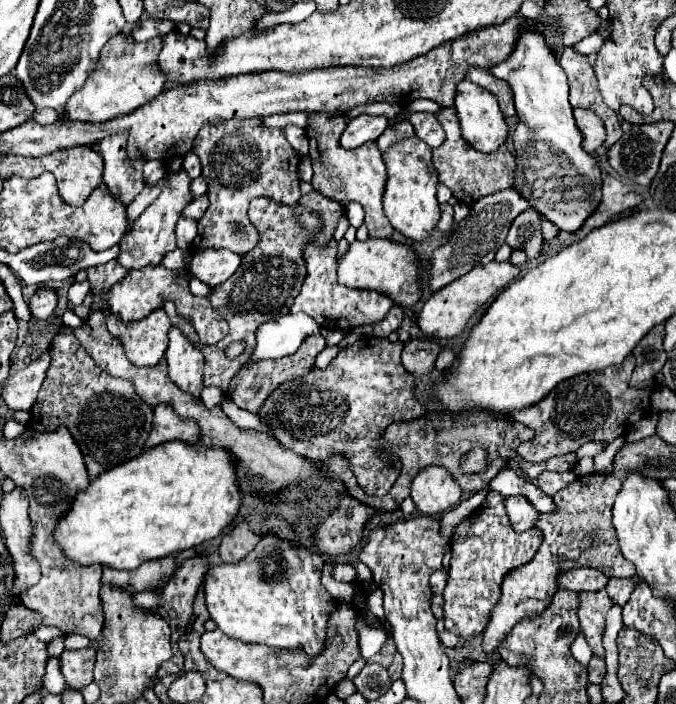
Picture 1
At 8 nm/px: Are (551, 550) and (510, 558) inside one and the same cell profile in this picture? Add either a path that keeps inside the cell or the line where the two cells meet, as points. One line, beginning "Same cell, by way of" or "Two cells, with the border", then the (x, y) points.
Two cells, with the border (492, 610), (501, 597), (501, 588), (505, 576), (533, 560), (534, 555), (537, 555), (539, 548), (542, 546), (542, 532), (535, 527)

